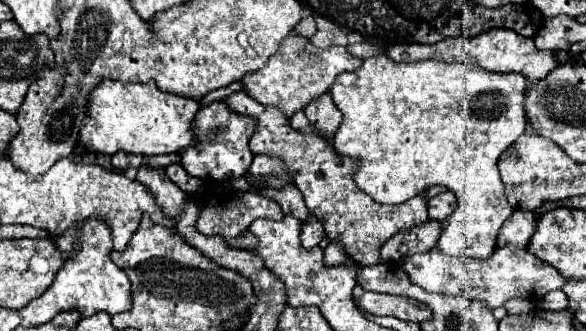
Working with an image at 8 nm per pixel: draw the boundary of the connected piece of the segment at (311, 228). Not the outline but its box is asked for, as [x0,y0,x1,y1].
[302,217,324,249]

